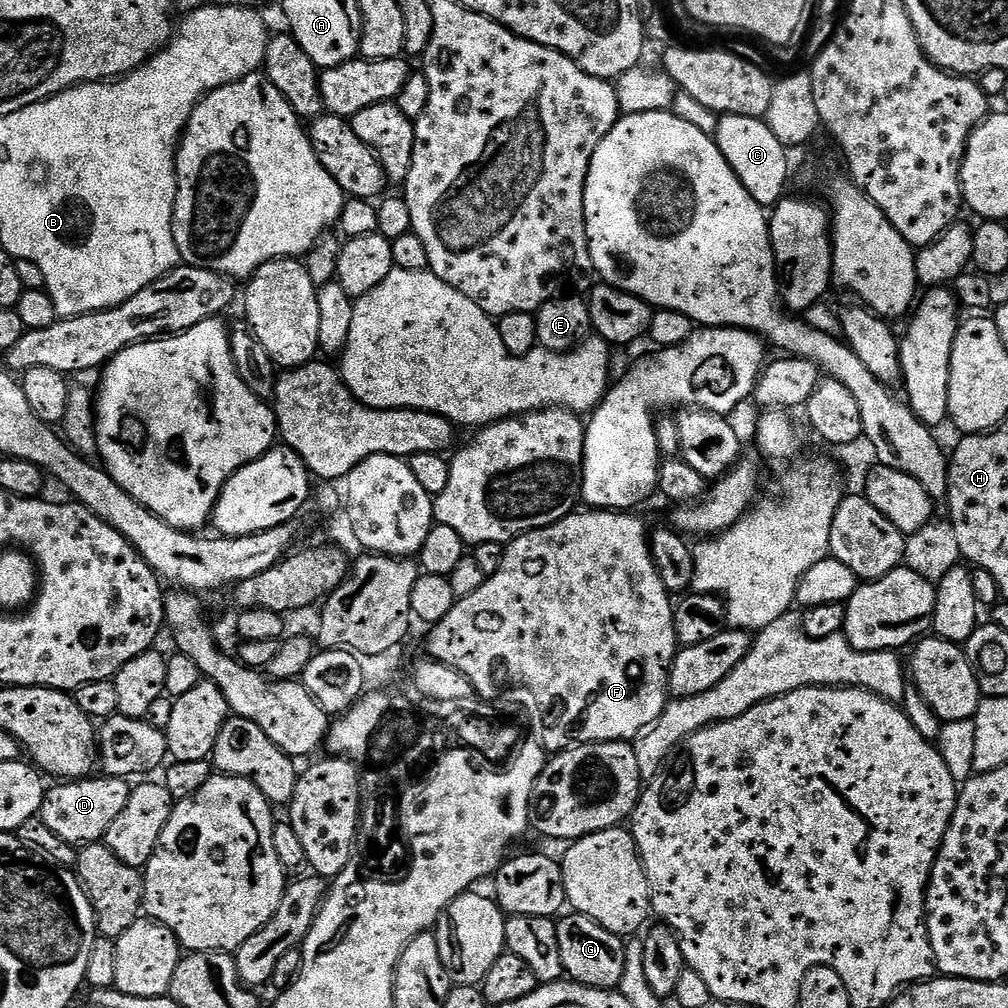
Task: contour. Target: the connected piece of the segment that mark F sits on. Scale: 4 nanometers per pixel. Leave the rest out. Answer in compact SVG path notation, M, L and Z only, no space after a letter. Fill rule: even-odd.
M577 510L557 524L525 532L507 545L498 574L487 577L484 584L474 590L474 594L459 597L450 614L431 625L427 655L458 670L471 682L472 690L485 698L495 697L492 695L499 690L500 683L504 680L504 668L508 668L510 675L517 676L524 683L525 690L532 695L532 700L538 707L552 708L552 720L556 723L556 740L561 749L571 748L575 744L600 744L604 740L632 742L656 723L670 699L668 672L678 651L673 611L673 597L666 590L666 586L662 586L662 578L652 561L649 525L644 525L636 514L628 510Z

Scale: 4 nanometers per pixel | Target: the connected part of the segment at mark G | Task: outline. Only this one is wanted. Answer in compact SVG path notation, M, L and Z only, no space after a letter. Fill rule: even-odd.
M561 915L556 920L558 948L562 950L562 964L567 979L577 984L584 984L587 988L619 989L628 957L625 937L610 934L606 926L598 926L598 922L585 916L567 915Z

